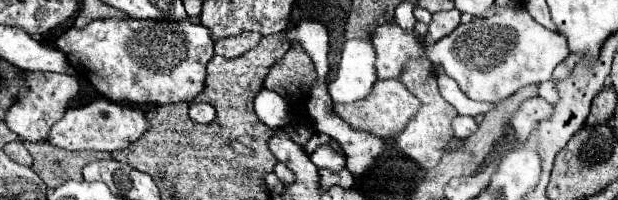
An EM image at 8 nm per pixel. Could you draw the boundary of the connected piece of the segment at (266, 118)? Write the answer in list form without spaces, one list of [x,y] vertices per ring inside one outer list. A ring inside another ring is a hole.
[[[263,88],[257,94],[255,112],[257,112],[259,120],[263,124],[267,124],[269,128],[281,128],[281,126],[289,124],[289,120],[291,120],[291,114],[287,110],[285,100],[277,92],[267,90],[267,88]]]

